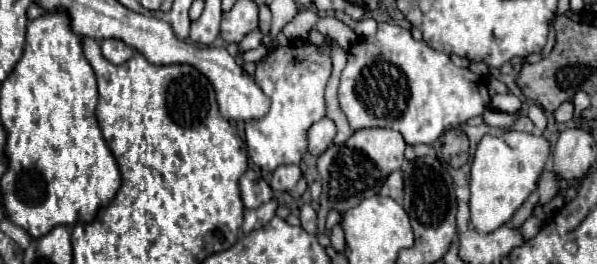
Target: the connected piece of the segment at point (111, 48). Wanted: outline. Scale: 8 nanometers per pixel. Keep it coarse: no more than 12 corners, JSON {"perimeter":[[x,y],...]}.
{"perimeter":[[104,40],[102,54],[124,64],[134,50],[122,40]]}

